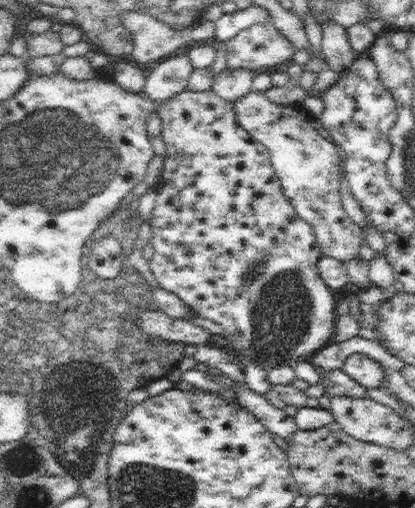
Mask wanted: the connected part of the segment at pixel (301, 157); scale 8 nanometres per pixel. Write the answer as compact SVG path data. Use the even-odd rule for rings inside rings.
M252 91L236 103L238 121L272 153L272 162L282 179L286 195L298 209L298 214L313 223L318 243L325 256L348 262L360 257L365 230L350 218L342 204L340 188L340 152L337 144L324 138L314 126L314 117L300 105L282 105L270 100L267 93Z

